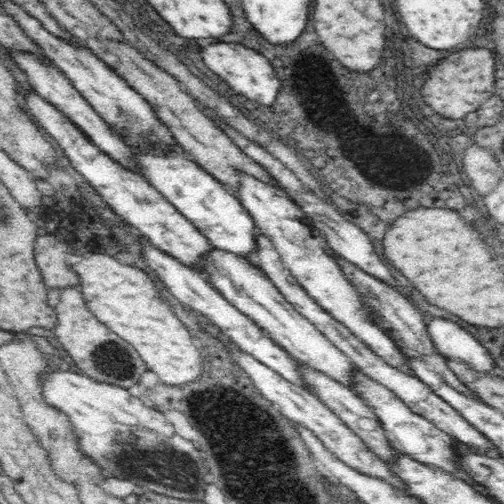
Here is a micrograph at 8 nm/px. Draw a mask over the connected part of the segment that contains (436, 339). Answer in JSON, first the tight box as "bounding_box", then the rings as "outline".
{"bounding_box":[426,316,496,374],"outline":[[[426,316],[427,331],[437,348],[445,358],[453,358],[465,362],[478,372],[492,374],[496,364],[490,352],[464,328],[454,324],[452,320],[444,318],[428,318]]]}

